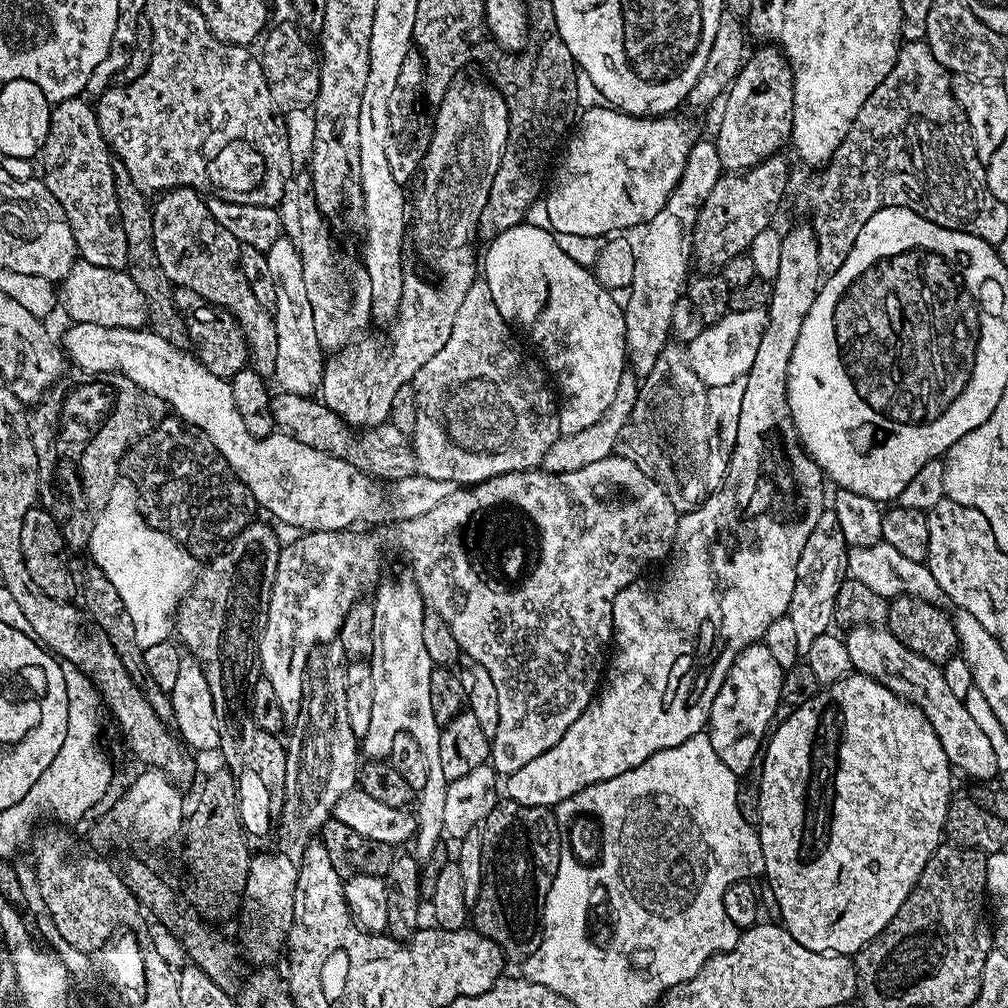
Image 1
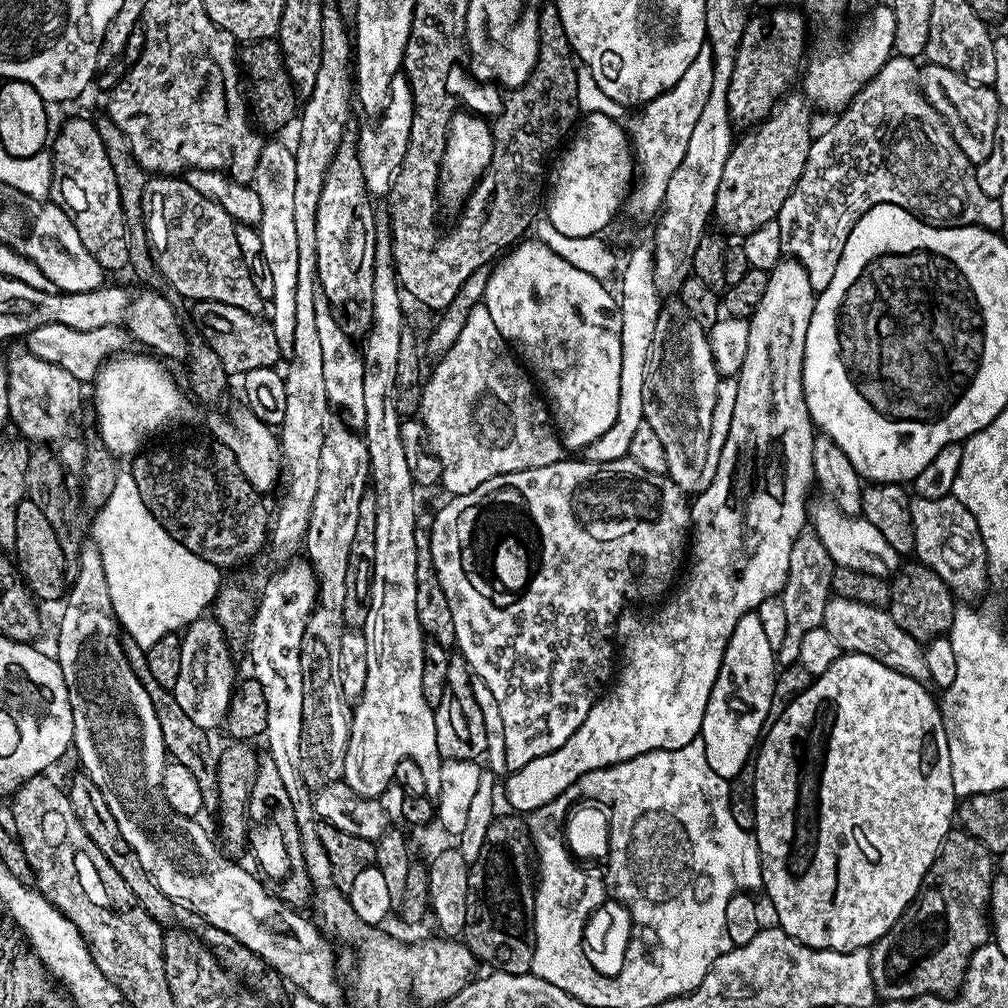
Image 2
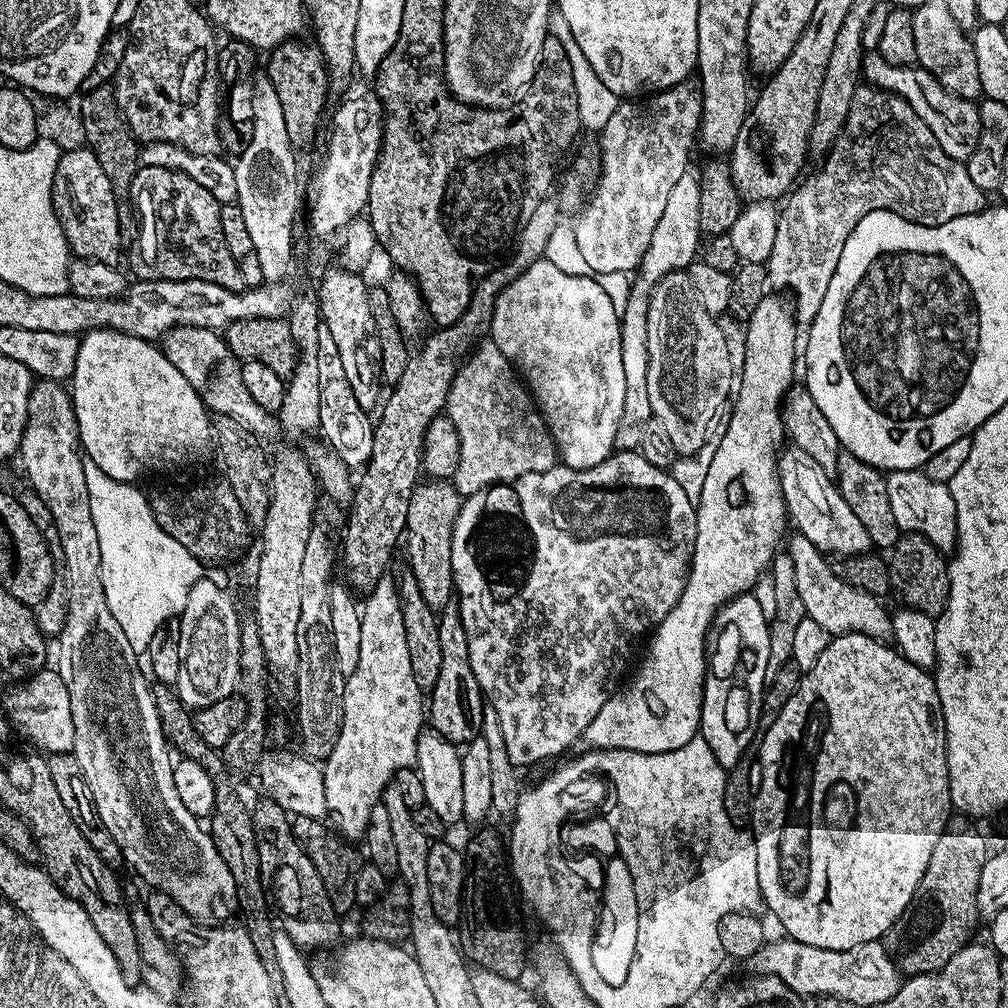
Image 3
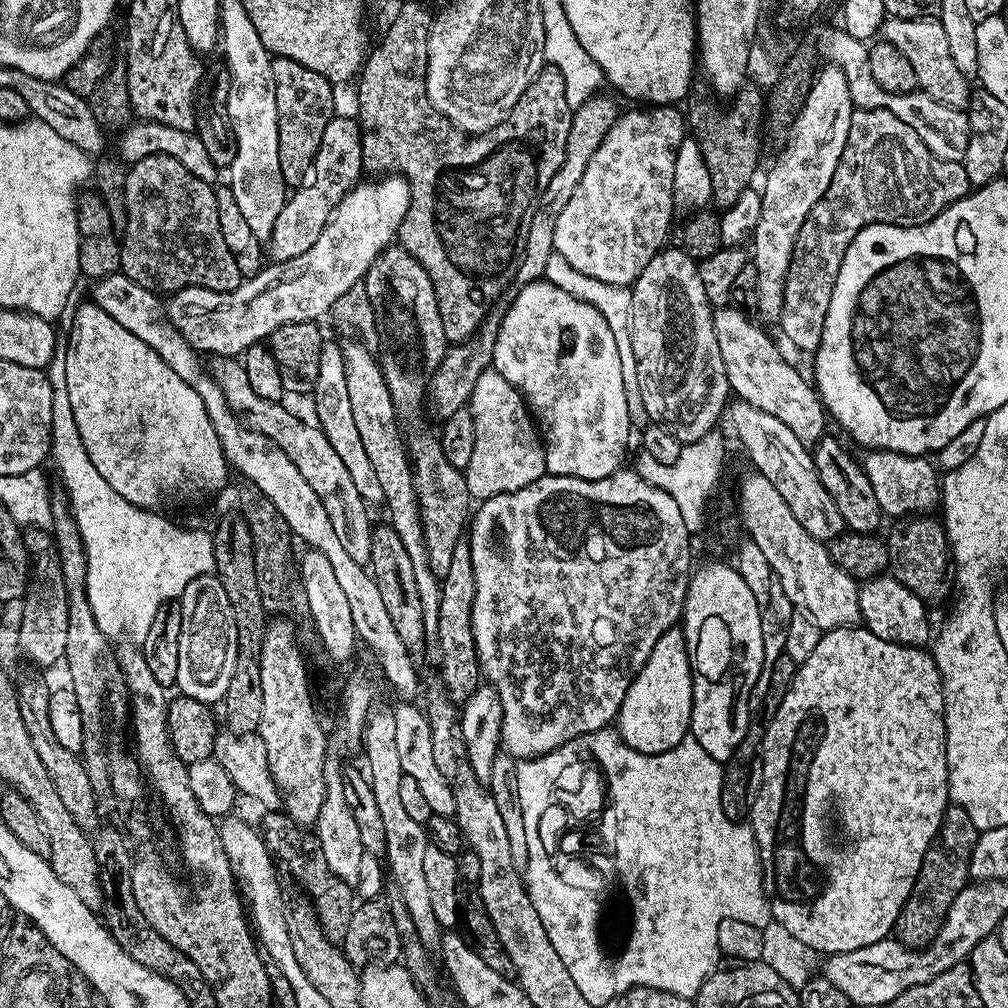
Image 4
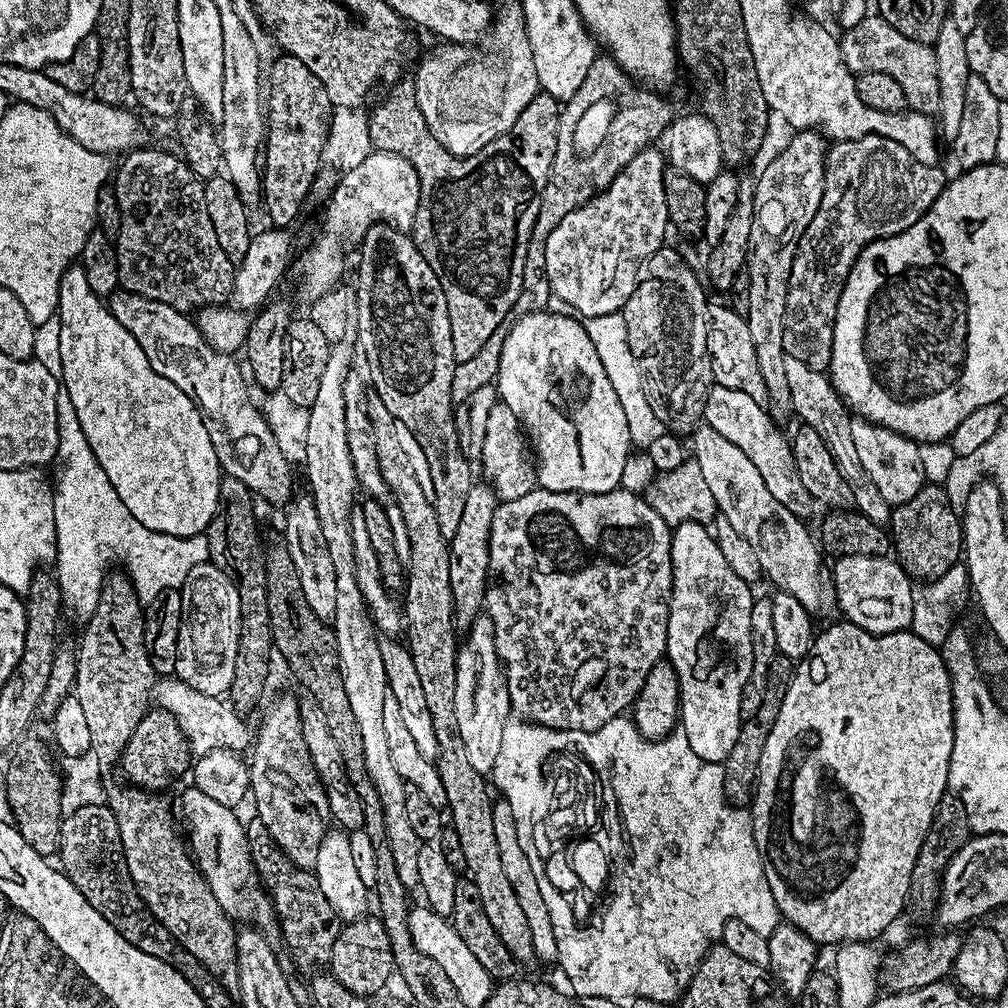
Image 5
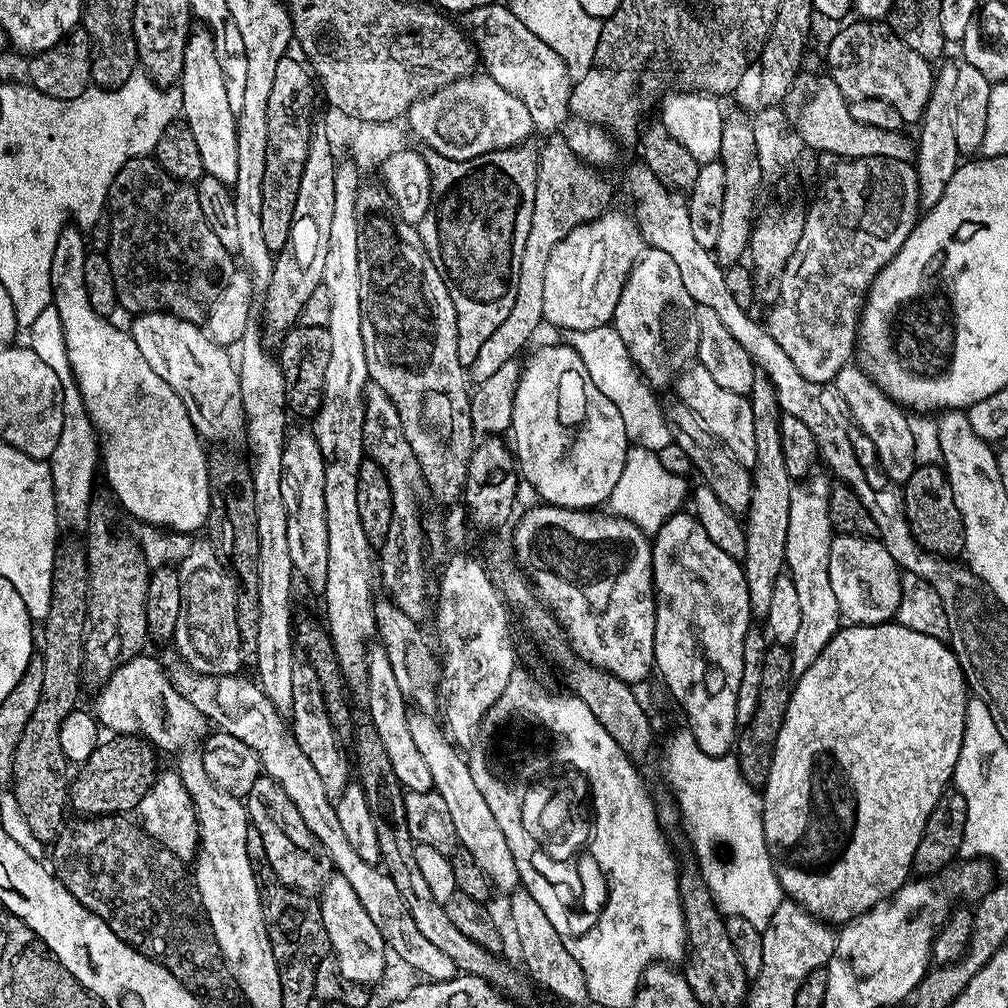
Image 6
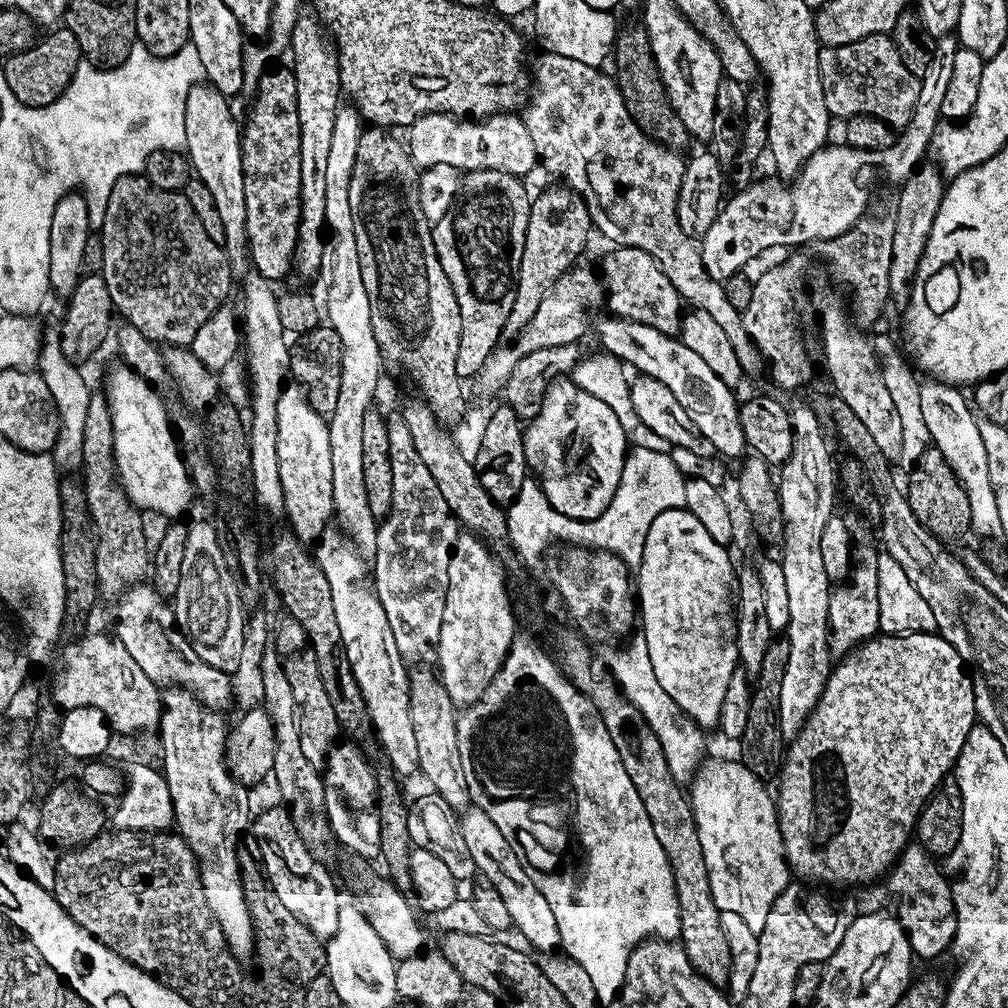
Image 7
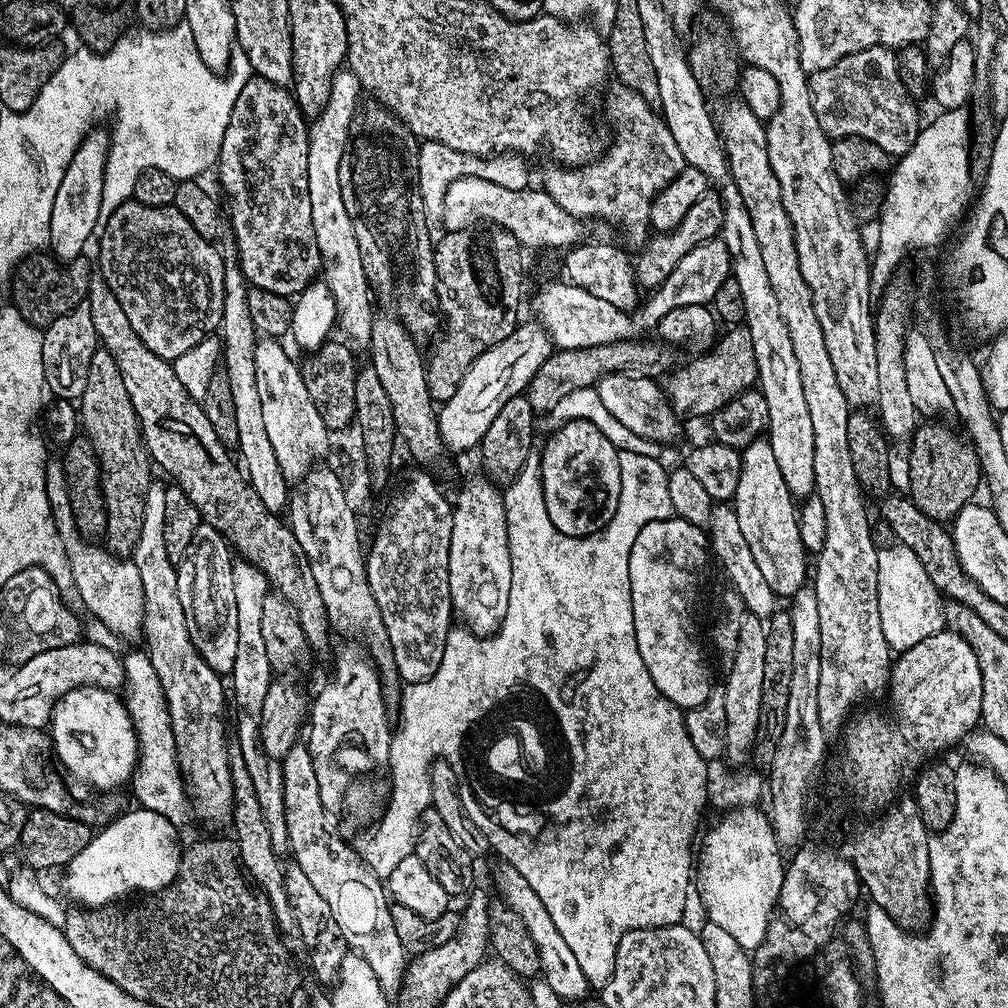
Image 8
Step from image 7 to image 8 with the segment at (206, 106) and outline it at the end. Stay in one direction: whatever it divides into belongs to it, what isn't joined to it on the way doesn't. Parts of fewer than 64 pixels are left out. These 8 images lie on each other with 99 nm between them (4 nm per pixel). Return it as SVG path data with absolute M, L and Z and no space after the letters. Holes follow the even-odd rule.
M228 258L224 262L224 312L220 315L219 335L222 337L222 370L227 373L230 387L234 394L234 406L237 407L238 450L246 479L252 489L262 498L262 502L274 513L283 513L290 500L289 481L285 480L278 462L274 458L274 450L266 438L266 430L262 426L262 406L260 395L256 389L256 375L252 361L252 349L258 339L255 325L251 322L247 308L248 288L244 273L239 263Z

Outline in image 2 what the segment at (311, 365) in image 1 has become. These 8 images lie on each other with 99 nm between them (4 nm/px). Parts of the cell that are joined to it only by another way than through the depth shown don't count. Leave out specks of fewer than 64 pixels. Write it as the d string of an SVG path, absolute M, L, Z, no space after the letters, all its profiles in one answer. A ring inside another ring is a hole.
M265 143L256 162L254 191L261 206L258 231L262 242L264 267L274 280L274 294L270 301L272 307L270 323L280 343L280 351L284 354L291 353L294 342L295 286L298 274L298 243L294 228L294 182L295 151L289 145L287 148L284 144Z

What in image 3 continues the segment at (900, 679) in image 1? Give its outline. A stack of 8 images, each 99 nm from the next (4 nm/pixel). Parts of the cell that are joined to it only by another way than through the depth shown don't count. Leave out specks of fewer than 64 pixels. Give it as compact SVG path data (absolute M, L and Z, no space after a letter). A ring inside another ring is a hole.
M799 534L787 541L786 555L792 561L798 598L802 598L805 617L813 619L831 634L857 632L875 640L887 641L892 635L892 617L889 609L884 609L877 597L866 594L866 590L854 590L834 574L825 553L820 552L812 543Z

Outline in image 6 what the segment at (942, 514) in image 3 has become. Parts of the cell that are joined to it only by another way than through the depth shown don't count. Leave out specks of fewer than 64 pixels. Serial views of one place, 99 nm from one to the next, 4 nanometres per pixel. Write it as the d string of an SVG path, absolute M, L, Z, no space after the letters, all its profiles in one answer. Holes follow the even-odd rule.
M859 366L838 370L834 387L846 402L852 420L860 427L862 434L866 434L866 438L874 442L880 469L888 475L893 485L903 486L918 466L914 454L914 434L910 432L908 421L909 413L886 395Z

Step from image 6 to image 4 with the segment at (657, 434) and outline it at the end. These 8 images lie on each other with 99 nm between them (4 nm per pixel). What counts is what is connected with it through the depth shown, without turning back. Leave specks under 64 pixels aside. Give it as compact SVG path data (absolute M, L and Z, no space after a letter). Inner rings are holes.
M553 255L550 262L546 262L546 270L543 279L549 280L554 286L566 290L566 294L574 294L574 298L585 300L590 306L594 306L606 318L606 326L610 326L610 334L614 334L614 343L618 346L618 358L622 358L622 382L626 386L626 402L628 413L632 419L633 429L643 430L648 427L650 421L646 414L646 406L642 406L642 394L636 377L636 359L634 358L634 346L630 338L632 329L632 294L627 287L615 284L603 284L574 270L566 258Z

